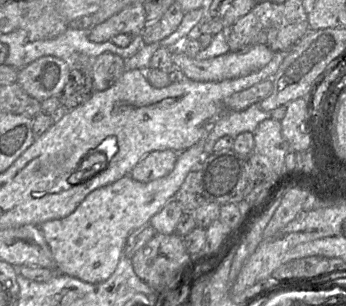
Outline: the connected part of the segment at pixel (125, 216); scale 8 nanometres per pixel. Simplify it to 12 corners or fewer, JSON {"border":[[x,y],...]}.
{"border":[[205,136],[147,183],[125,176],[39,228],[57,273],[91,284],[203,161]]}

